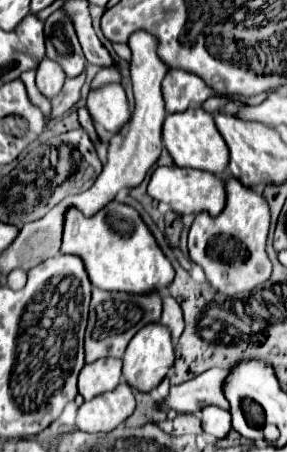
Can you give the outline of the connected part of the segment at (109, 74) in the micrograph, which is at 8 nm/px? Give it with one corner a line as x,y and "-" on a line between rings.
113,67
111,69
101,69
91,81
91,89
99,89
107,83
119,83
119,81
121,81
121,75
119,75
117,69
113,69

